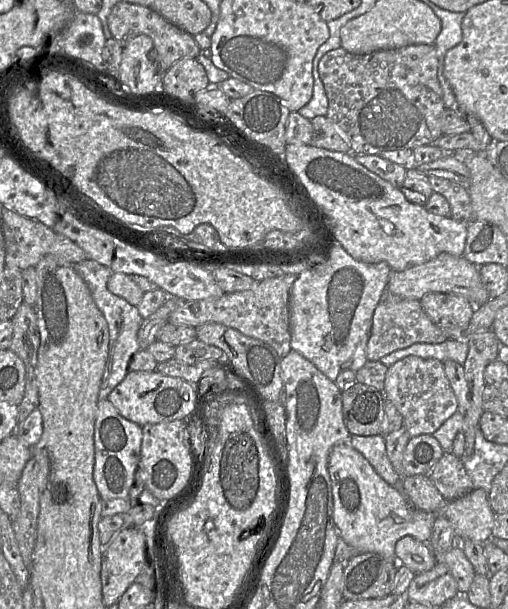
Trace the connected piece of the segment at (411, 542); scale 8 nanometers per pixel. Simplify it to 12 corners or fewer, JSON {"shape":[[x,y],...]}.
{"shape":[[404,536],[395,545],[400,564],[415,574],[431,570],[436,555],[427,543]]}

